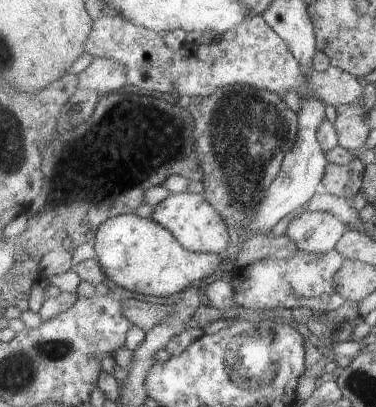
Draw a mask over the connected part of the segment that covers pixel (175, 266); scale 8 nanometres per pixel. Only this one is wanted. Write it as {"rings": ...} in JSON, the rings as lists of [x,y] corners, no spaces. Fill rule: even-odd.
{"rings":[[[136,214],[119,215],[104,222],[97,231],[94,257],[101,265],[106,277],[114,282],[122,293],[131,295],[143,295],[144,297],[168,298],[182,292],[190,286],[204,281],[210,281],[219,266],[221,257],[215,253],[192,253],[184,249],[176,241],[172,232],[169,232],[163,225],[157,224],[150,218],[140,218]]]}

